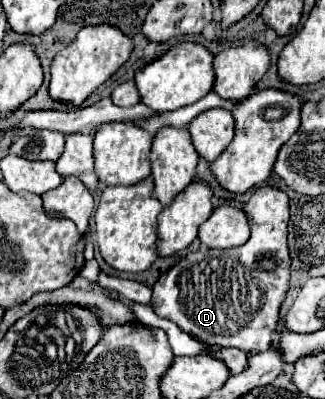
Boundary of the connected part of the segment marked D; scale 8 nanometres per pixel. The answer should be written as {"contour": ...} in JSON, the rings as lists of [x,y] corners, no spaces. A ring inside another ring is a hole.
{"contour":[[[273,186],[257,188],[251,200],[245,204],[245,212],[251,226],[251,236],[243,246],[231,250],[199,248],[181,258],[171,270],[159,276],[153,286],[151,308],[157,316],[175,322],[183,332],[203,340],[209,346],[233,346],[243,352],[265,352],[271,348],[273,332],[279,322],[279,308],[289,290],[289,266],[291,256],[287,248],[287,222],[289,222],[289,198],[285,192]]]}

